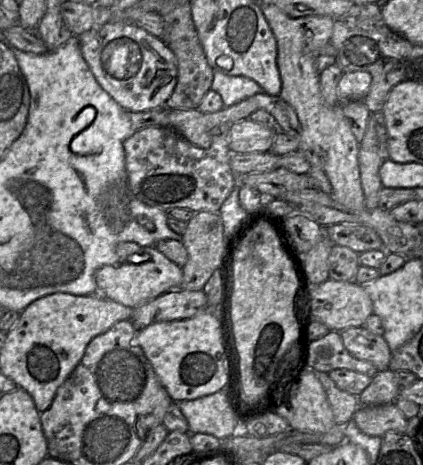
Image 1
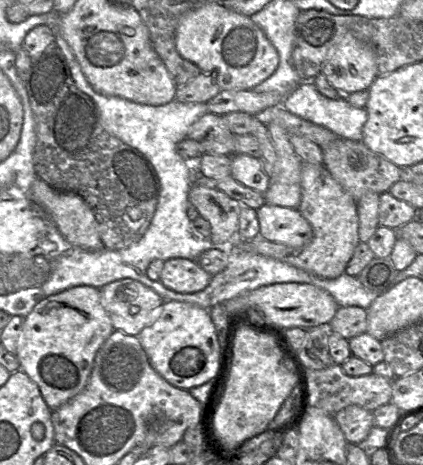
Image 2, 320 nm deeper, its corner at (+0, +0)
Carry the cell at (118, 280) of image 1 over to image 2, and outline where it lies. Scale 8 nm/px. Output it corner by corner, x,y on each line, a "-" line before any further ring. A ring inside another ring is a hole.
170,258
164,261
159,281
178,293
195,293
203,290
211,277
195,260

